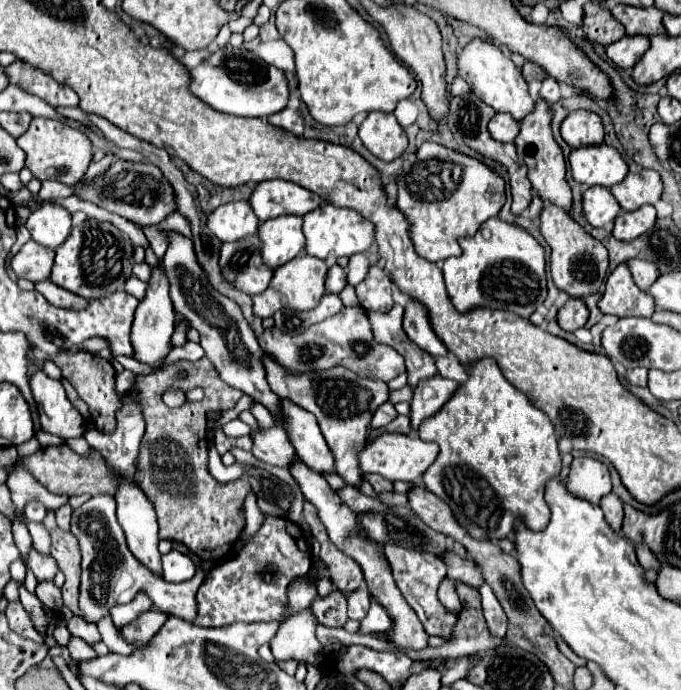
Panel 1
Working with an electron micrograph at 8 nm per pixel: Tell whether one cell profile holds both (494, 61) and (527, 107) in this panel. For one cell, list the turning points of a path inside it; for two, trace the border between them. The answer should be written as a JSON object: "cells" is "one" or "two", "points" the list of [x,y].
{"cells":"one","points":[[506,97]]}

